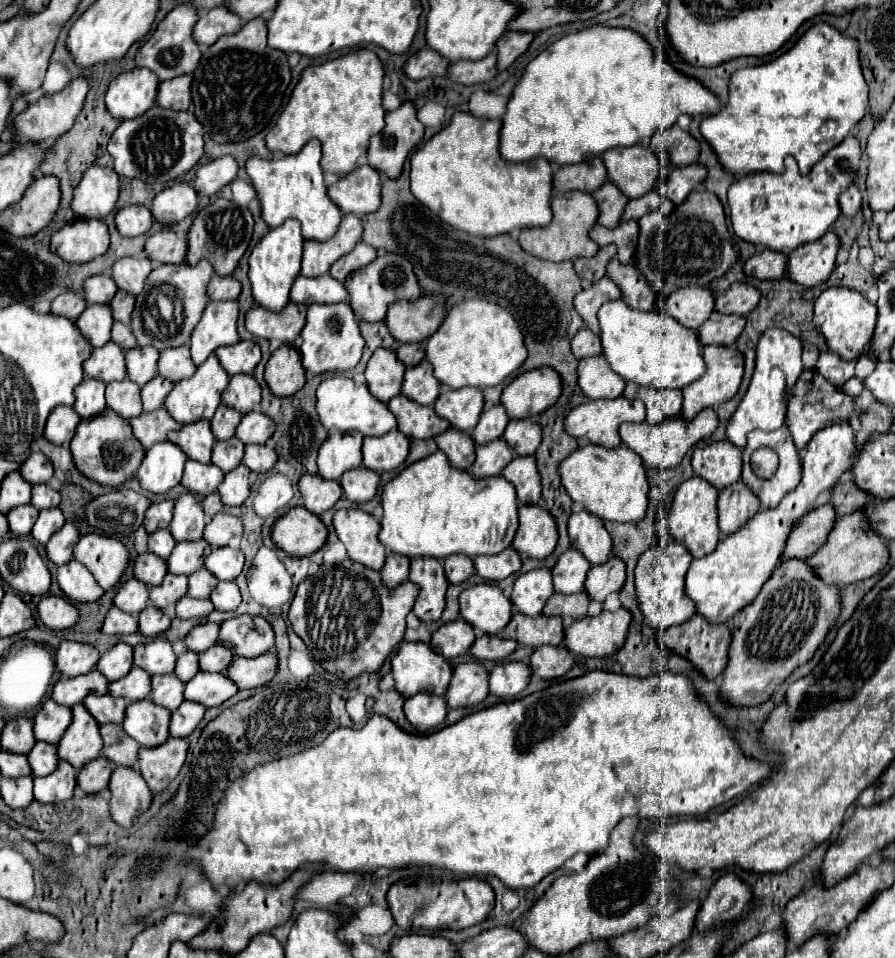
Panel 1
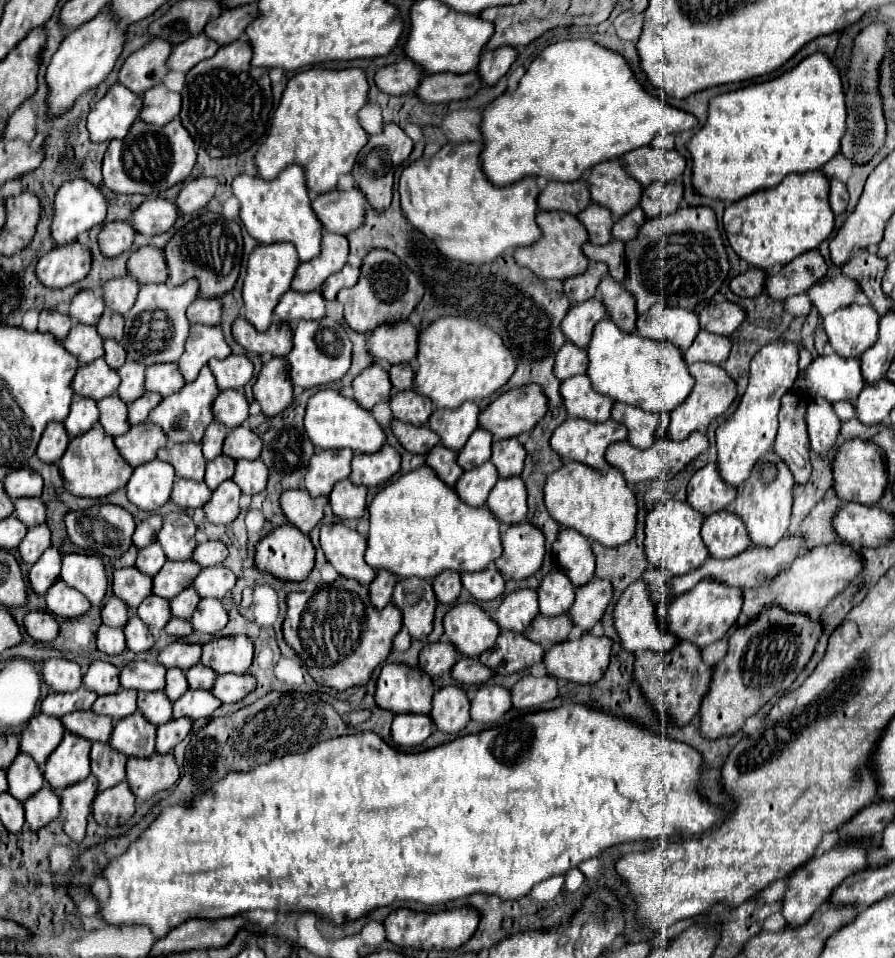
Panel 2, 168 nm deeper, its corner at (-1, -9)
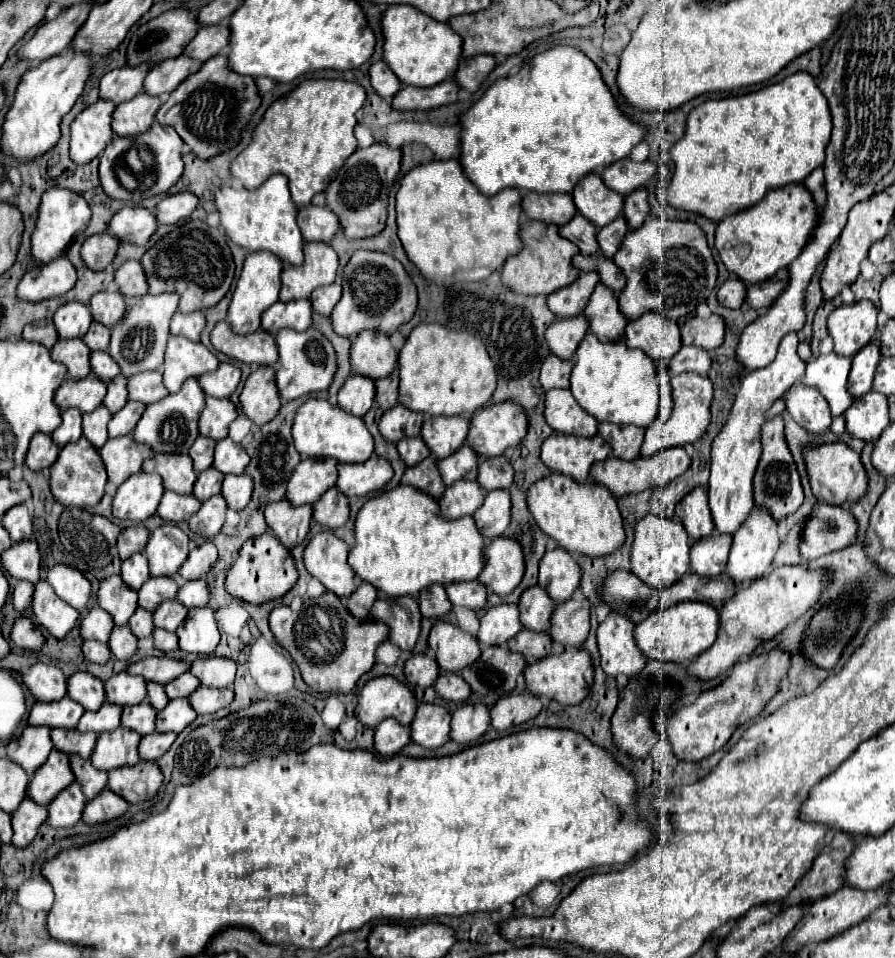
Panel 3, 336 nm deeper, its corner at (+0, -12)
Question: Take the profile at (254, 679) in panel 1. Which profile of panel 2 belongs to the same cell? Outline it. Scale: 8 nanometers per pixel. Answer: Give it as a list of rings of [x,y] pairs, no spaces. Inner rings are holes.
[[[218,675],[216,683],[212,687],[212,695],[216,699],[220,699],[222,703],[236,703],[240,699],[244,699],[254,687],[252,677],[248,675]]]

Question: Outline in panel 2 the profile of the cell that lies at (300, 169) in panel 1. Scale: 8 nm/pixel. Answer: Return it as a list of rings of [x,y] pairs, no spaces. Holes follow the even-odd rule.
[[[288,165],[272,181],[260,181],[260,177],[238,175],[232,181],[232,193],[240,201],[242,225],[246,227],[248,235],[260,245],[270,245],[278,241],[292,243],[302,263],[310,261],[320,253],[320,237],[324,229],[310,209],[304,169],[300,165]]]

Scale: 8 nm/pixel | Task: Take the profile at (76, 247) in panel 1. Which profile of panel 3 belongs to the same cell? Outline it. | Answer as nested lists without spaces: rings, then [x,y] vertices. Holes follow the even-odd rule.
[[[67,256],[55,258],[51,264],[31,268],[17,286],[21,300],[45,300],[61,296],[75,286],[77,270]]]

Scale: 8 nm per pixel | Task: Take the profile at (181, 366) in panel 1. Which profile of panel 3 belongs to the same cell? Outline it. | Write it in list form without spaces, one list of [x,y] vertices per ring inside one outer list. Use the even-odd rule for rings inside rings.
[[[159,370],[155,372],[139,372],[129,378],[129,400],[139,400],[143,404],[153,404],[165,398],[169,392],[163,388],[163,376]]]

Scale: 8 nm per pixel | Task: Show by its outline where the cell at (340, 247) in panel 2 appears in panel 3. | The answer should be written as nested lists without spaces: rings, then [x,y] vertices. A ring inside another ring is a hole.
[[[307,242],[303,246],[305,262],[303,266],[289,266],[283,270],[283,286],[279,300],[299,300],[309,298],[319,286],[327,286],[335,280],[339,268],[339,256],[325,242]]]

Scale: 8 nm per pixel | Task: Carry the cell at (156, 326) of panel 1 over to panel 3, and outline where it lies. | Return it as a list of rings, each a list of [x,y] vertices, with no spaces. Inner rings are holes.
[[[175,292],[159,294],[159,296],[145,294],[145,296],[127,298],[127,314],[119,324],[115,324],[111,332],[111,344],[109,344],[109,352],[113,360],[119,364],[121,374],[129,378],[133,374],[145,370],[159,370],[163,366],[167,340],[171,336],[169,324],[177,308],[179,308],[179,296],[175,296]]]

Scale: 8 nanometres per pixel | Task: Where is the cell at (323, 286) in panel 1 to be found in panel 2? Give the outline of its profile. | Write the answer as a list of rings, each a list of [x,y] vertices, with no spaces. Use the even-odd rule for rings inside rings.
[[[286,291],[274,309],[278,321],[288,325],[294,325],[300,319],[318,321],[320,317],[324,317],[324,313],[326,313],[326,301],[318,291],[310,291],[310,293]]]

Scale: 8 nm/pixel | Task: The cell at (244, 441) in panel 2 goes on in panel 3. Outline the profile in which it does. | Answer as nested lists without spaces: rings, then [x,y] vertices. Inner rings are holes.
[[[229,436],[219,440],[215,446],[215,462],[213,466],[223,474],[243,474],[249,464],[247,452],[243,452],[241,444],[233,442]]]

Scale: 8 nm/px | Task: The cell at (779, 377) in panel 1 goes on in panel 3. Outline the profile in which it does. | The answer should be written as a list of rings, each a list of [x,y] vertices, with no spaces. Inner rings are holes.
[[[795,332],[787,334],[779,344],[777,358],[769,366],[757,368],[743,378],[741,390],[729,412],[729,420],[713,440],[709,506],[715,528],[721,534],[733,534],[753,508],[751,476],[755,476],[755,464],[759,464],[759,432],[765,424],[765,414],[779,396],[783,396],[797,380],[803,378],[805,372],[805,362],[799,358],[797,346],[799,346],[797,334]]]

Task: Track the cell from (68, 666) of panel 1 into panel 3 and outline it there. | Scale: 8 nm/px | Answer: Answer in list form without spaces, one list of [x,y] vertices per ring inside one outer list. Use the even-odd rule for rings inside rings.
[[[33,664],[27,674],[23,674],[25,686],[37,700],[51,702],[67,696],[67,678],[65,674],[51,664]]]

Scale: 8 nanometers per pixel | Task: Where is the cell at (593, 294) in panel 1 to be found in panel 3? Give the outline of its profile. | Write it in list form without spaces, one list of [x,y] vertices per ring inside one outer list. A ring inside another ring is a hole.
[[[579,314],[571,320],[557,320],[547,328],[547,342],[551,352],[563,360],[573,360],[575,348],[579,348],[583,336],[587,334],[587,316]]]

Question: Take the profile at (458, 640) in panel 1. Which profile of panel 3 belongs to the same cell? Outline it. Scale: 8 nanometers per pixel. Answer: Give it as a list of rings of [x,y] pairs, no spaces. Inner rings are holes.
[[[415,654],[405,662],[405,676],[411,686],[433,686],[439,676],[439,664],[429,654]]]

